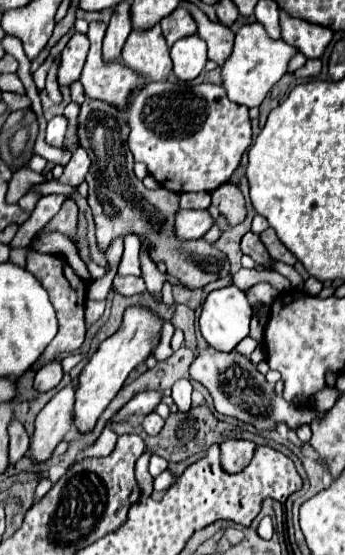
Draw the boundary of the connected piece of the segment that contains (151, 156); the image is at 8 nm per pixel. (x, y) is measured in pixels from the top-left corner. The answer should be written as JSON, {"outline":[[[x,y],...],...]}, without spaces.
{"outline":[[[171,81],[147,83],[129,95],[125,113],[127,113],[127,125],[131,129],[129,149],[135,161],[145,163],[149,175],[153,175],[161,187],[175,193],[213,191],[219,185],[227,183],[231,173],[237,169],[243,151],[251,145],[251,121],[247,107],[229,101],[221,85],[201,83],[193,87]]]}

